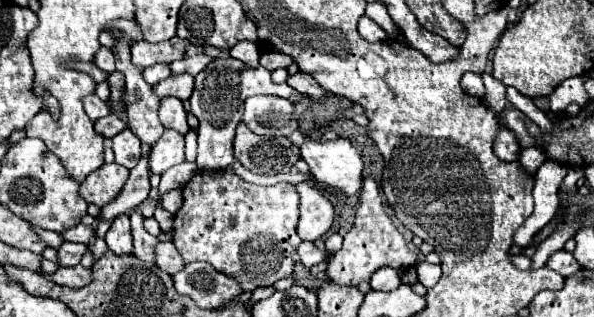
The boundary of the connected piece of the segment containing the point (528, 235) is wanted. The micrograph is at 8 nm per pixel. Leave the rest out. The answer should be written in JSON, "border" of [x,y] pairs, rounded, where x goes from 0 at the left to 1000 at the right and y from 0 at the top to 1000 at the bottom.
{"border":[[[916,508],[916,521],[906,533],[899,552],[899,672],[886,703],[872,722],[865,741],[865,767],[875,779],[896,773],[899,735],[906,735],[943,659],[943,628],[939,628],[939,590],[946,565],[953,558],[956,527],[946,527],[943,514]]]}

